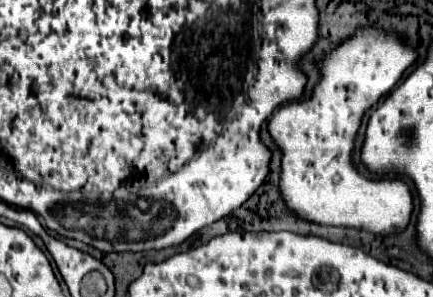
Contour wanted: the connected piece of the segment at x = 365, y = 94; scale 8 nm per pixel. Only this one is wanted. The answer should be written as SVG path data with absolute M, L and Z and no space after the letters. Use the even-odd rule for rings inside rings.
M371 27L357 31L347 43L339 45L333 53L329 53L321 63L321 83L315 87L309 101L291 103L281 107L273 119L269 121L269 133L275 139L275 143L283 151L281 159L281 195L289 209L309 221L321 223L321 225L343 225L343 227L355 227L365 229L371 233L393 233L401 231L411 217L413 201L409 185L395 179L385 181L371 181L357 173L351 151L353 151L353 137L359 131L363 113L379 101L381 95L389 93L397 81L401 79L401 73L415 61L415 51L407 47L401 39L397 39L395 33L375 31Z

